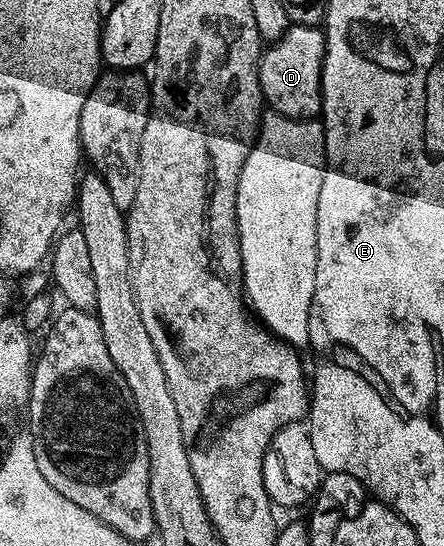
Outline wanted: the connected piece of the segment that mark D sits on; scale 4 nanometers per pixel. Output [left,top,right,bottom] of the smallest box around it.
[260,24,324,120]

